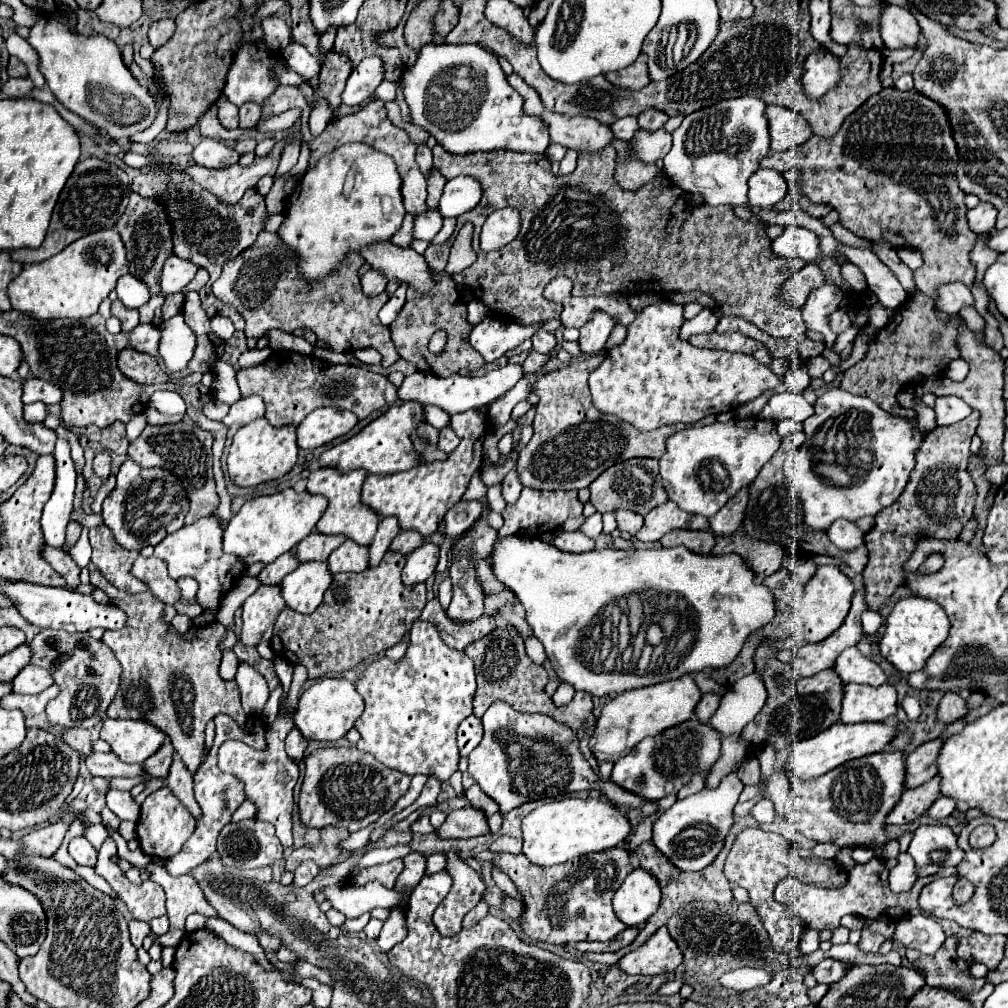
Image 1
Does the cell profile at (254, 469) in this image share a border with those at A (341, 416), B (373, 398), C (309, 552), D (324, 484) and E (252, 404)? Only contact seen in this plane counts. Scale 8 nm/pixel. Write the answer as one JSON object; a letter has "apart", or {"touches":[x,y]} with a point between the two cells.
{"A":{"touches":[296,439]},"B":{"touches":[277,426]},"C":"apart","D":"apart","E":{"touches":[253,420]}}

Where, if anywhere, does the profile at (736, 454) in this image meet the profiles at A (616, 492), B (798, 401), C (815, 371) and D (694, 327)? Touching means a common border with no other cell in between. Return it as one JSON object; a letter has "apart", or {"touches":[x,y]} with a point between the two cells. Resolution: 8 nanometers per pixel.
{"A":{"touches":[660,480]},"B":{"touches":[767,419]},"C":"apart","D":"apart"}

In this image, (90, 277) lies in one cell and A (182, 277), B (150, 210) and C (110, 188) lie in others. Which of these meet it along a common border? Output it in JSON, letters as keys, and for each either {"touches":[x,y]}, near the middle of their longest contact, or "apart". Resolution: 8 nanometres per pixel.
{"A":"apart","B":{"touches":[125,248]},"C":{"touches":[67,245]}}

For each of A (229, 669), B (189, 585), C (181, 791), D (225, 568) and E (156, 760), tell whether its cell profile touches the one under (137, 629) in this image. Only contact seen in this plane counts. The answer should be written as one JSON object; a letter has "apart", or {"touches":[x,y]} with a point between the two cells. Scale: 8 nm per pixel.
{"A":{"touches":[219,668]},"B":"apart","C":{"touches":[184,763]},"D":{"touches":[203,624]},"E":{"touches":[171,745]}}

